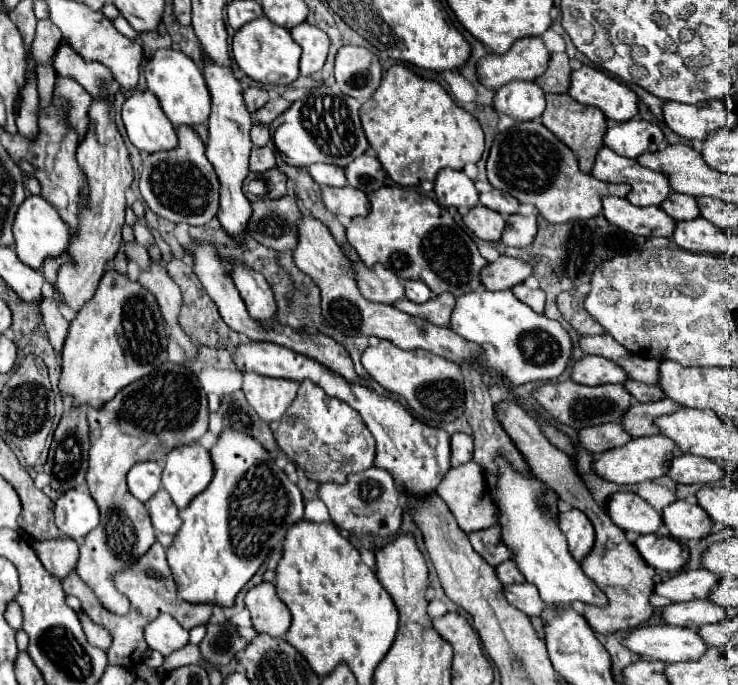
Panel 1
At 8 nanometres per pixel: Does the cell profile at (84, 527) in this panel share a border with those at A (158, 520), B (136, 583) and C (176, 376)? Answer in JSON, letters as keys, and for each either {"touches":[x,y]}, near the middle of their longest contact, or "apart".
{"A":"apart","B":"apart","C":{"touches":[99,520]}}

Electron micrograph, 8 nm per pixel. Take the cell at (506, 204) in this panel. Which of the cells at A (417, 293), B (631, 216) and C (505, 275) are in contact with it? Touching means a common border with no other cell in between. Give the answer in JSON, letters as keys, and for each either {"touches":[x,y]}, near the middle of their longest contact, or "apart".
{"A":"apart","B":"apart","C":"apart"}

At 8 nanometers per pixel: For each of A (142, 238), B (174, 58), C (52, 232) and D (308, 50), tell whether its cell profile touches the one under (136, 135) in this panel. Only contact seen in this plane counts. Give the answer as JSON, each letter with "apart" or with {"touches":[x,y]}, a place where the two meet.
{"A":"apart","B":{"touches":[161,108]},"C":"apart","D":"apart"}

